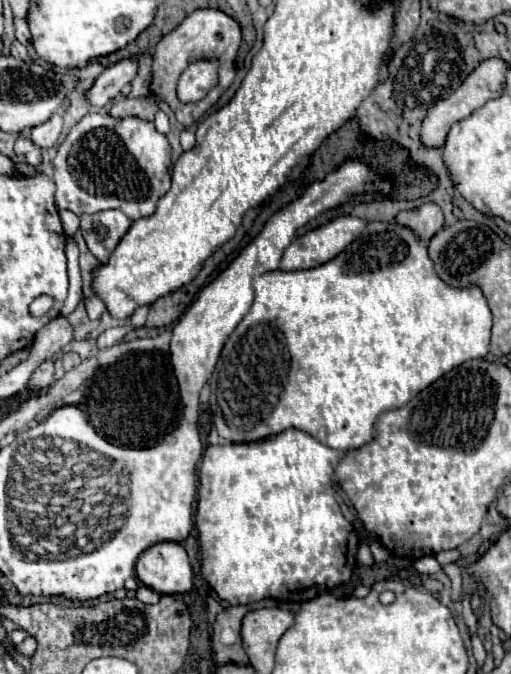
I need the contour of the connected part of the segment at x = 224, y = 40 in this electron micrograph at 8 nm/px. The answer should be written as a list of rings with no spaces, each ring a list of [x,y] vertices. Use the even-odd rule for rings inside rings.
[[[199,9],[199,11],[193,11],[177,29],[173,29],[171,33],[167,33],[155,47],[153,51],[153,63],[151,63],[151,77],[147,79],[147,85],[149,89],[159,97],[163,99],[175,113],[177,121],[183,123],[185,127],[191,127],[193,123],[197,123],[205,111],[209,107],[213,107],[217,103],[217,99],[221,97],[221,93],[233,83],[233,77],[235,77],[235,69],[233,69],[233,61],[235,61],[235,55],[239,51],[239,45],[241,45],[241,27],[235,19],[231,19],[229,15],[225,15],[223,11],[217,11],[217,9]],[[197,57],[215,57],[219,59],[219,81],[217,81],[217,87],[211,89],[211,93],[197,101],[197,103],[181,103],[175,95],[175,85],[177,85],[177,79],[181,75],[181,71],[187,67],[189,61],[197,59]]]

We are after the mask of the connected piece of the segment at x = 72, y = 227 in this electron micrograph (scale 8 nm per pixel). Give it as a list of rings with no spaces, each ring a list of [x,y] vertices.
[[[61,211],[61,223],[63,223],[63,229],[67,235],[75,235],[79,231],[79,217],[71,211]]]

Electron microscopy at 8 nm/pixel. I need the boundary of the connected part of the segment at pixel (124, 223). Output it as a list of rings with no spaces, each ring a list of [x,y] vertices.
[[[107,209],[93,215],[81,215],[81,233],[87,241],[89,251],[101,263],[105,263],[105,259],[119,243],[119,239],[125,235],[129,225],[131,219],[117,209]]]

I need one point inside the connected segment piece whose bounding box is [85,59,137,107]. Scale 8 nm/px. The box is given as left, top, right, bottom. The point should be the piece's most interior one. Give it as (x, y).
(107, 86)

